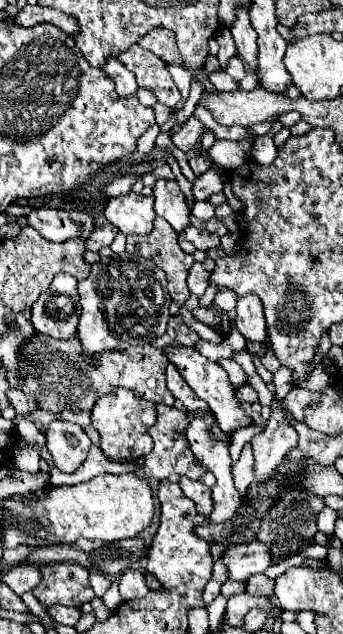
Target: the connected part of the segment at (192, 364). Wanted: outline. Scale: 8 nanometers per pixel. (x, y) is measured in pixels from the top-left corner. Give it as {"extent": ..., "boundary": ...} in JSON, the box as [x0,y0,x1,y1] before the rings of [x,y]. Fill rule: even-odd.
{"extent":[164,344,252,432],"boundary":[[[170,344],[170,346],[164,348],[164,354],[166,354],[168,360],[178,368],[178,372],[180,372],[182,378],[188,382],[188,386],[190,386],[202,400],[206,400],[206,404],[208,404],[210,410],[214,412],[214,416],[216,416],[216,420],[218,420],[218,424],[220,424],[220,428],[222,428],[224,432],[232,432],[232,430],[238,430],[238,428],[242,428],[242,426],[252,424],[252,418],[246,416],[246,412],[238,408],[238,400],[236,400],[236,396],[234,396],[236,390],[232,388],[232,384],[230,384],[230,380],[228,380],[228,374],[226,374],[216,362],[204,358],[204,356],[202,356],[196,348],[192,348],[192,346],[176,346],[176,344]]]}

